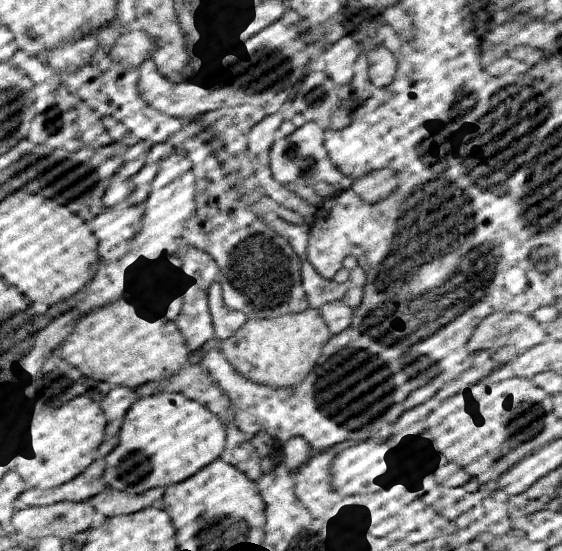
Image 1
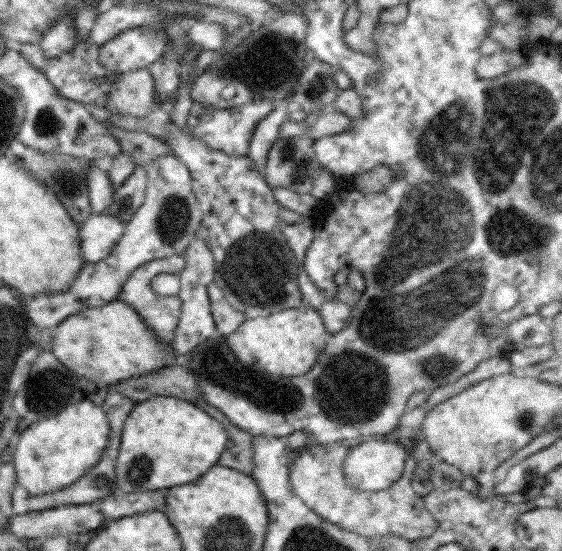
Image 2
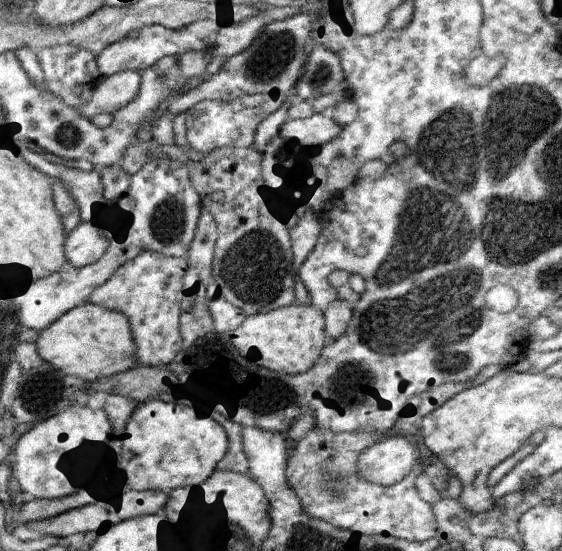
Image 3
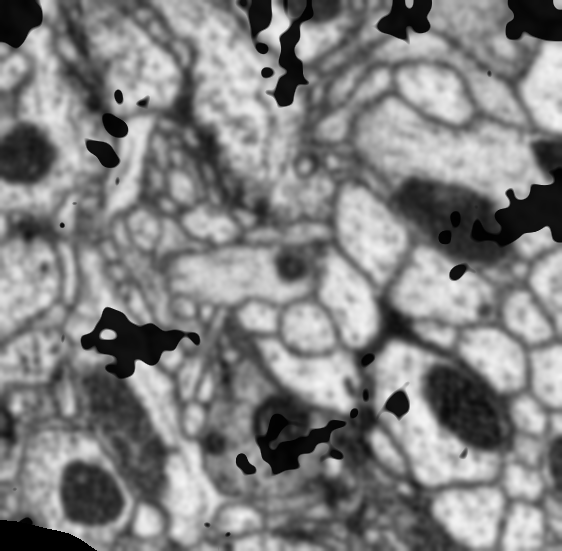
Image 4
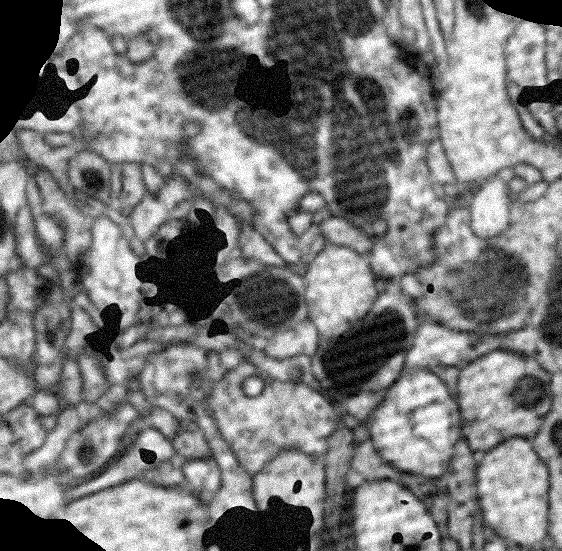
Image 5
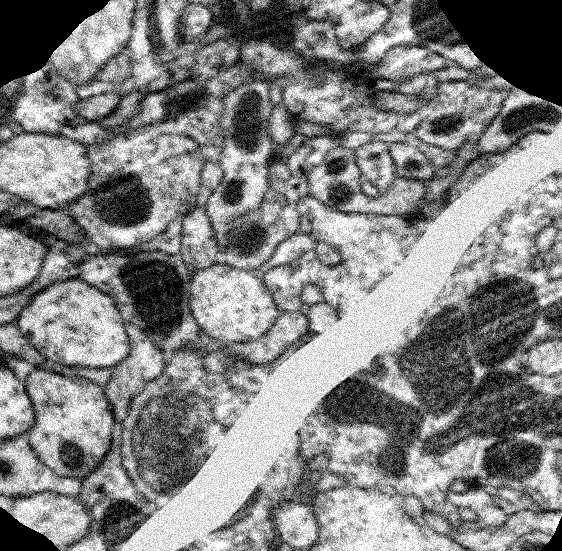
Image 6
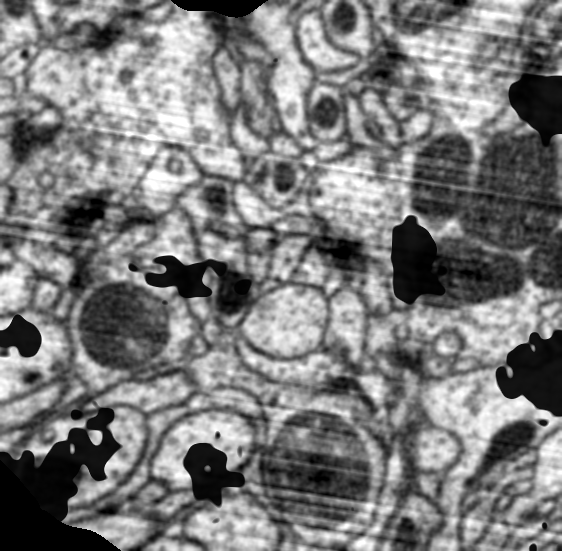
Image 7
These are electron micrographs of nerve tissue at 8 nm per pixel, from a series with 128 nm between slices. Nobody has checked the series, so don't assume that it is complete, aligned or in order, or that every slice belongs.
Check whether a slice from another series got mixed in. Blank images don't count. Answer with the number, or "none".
4

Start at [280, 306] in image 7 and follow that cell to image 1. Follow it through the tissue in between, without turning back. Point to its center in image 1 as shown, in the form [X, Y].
[281, 353]

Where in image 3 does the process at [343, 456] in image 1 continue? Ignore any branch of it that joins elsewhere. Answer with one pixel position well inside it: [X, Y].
[387, 462]

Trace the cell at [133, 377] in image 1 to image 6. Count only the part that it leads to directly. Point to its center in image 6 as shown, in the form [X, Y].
[48, 171]

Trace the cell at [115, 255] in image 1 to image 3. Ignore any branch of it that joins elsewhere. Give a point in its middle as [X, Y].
[88, 243]

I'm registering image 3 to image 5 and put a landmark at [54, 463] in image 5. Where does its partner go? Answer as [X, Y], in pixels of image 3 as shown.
[38, 109]

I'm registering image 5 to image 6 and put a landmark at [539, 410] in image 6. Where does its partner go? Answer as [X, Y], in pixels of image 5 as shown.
[295, 5]

